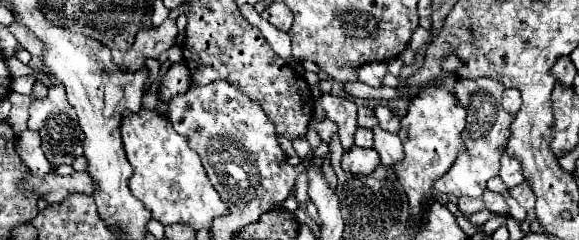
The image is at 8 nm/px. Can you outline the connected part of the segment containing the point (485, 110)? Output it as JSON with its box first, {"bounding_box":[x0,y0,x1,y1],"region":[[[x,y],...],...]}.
{"bounding_box":[434,77,514,197],"region":[[[490,77],[484,79],[458,79],[454,85],[454,95],[458,103],[466,109],[466,127],[462,131],[462,141],[466,145],[464,153],[458,153],[454,165],[438,183],[434,183],[434,189],[446,195],[468,195],[468,197],[480,197],[482,191],[486,189],[486,181],[490,177],[498,175],[500,169],[500,157],[506,149],[508,137],[512,135],[510,125],[514,121],[514,115],[506,113],[502,109],[502,91],[506,87]]]}

